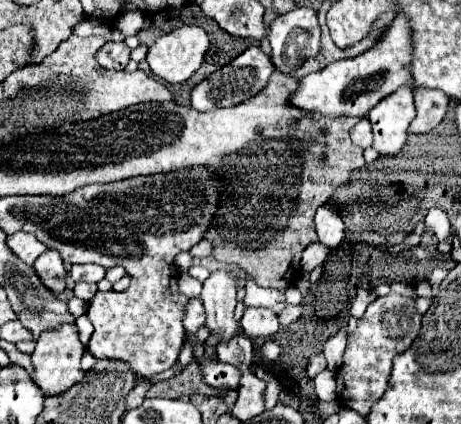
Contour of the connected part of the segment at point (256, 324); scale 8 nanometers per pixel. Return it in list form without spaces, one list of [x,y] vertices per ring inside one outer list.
[[[247,307],[241,317],[241,327],[247,337],[271,337],[279,329],[275,311],[267,307]]]

